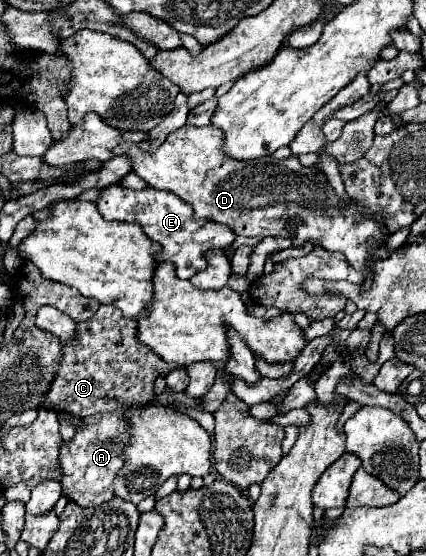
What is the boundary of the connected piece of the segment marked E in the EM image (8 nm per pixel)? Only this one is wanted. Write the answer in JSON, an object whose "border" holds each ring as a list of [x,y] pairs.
{"border":[[[110,185],[102,191],[96,205],[108,221],[136,221],[142,225],[146,237],[162,245],[162,253],[158,253],[156,259],[174,263],[176,275],[180,279],[190,279],[194,273],[206,269],[206,253],[212,249],[228,249],[236,239],[236,235],[226,225],[216,225],[216,221],[208,219],[194,219],[192,207],[188,203],[168,191],[156,191],[152,187],[134,191],[120,185]]]}

